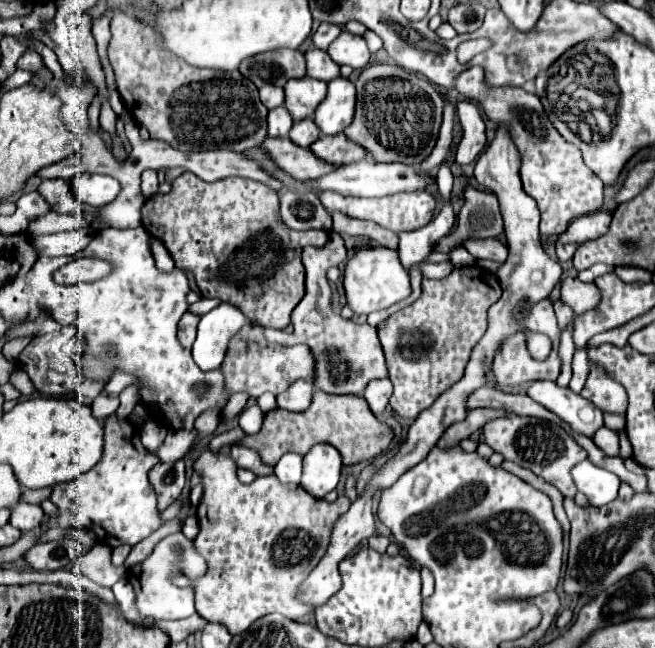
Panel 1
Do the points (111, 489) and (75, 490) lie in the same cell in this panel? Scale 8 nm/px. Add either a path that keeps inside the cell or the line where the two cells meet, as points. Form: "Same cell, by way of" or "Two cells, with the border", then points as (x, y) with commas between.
Same cell, by way of (93, 486)

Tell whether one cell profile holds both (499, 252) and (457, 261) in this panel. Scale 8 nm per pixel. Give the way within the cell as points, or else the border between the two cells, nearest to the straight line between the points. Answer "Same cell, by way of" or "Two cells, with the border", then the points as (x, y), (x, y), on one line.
Two cells, with the border (461, 246), (464, 247), (464, 249), (467, 249), (472, 254), (472, 257), (474, 257), (474, 259), (477, 260)

